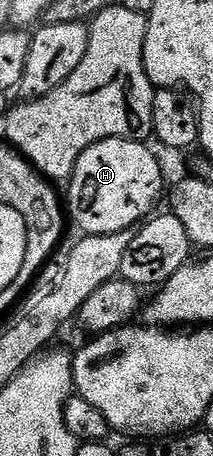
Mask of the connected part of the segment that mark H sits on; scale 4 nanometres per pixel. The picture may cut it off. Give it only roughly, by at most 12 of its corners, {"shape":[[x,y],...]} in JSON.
{"shape":[[141,140],[77,158],[65,208],[88,236],[156,211],[163,168]]}

